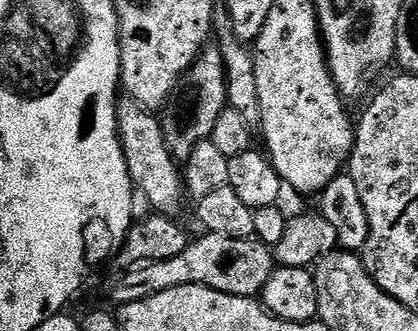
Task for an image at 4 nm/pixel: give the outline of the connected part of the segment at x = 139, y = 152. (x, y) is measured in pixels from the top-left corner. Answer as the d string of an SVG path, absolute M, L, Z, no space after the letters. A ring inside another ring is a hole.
M128 98L120 101L117 110L117 134L121 137L127 170L133 179L133 187L147 194L154 213L176 217L181 208L181 199L186 199L185 181L182 169L165 141L161 121L152 111ZM177 163L177 164L176 164Z

